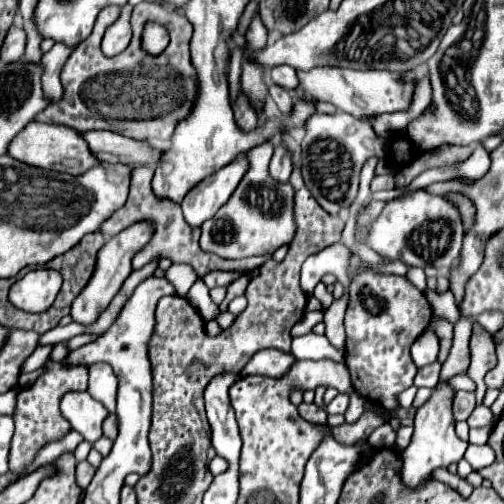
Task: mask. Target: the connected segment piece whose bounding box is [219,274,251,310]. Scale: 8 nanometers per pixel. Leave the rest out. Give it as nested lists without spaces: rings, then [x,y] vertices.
[[[241,274],[235,282],[231,282],[231,284],[227,286],[227,296],[225,296],[225,300],[219,304],[219,308],[221,308],[221,310],[227,310],[227,306],[229,306],[229,302],[231,302],[233,298],[243,296],[243,294],[245,294],[245,290],[247,290],[249,280],[251,280],[251,278],[249,278],[247,274]]]

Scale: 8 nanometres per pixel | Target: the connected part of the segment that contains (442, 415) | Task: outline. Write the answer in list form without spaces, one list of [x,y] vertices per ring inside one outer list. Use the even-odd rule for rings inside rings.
[[[439,382],[431,394],[431,398],[417,408],[415,414],[415,432],[409,448],[403,452],[403,470],[401,478],[407,486],[419,486],[423,480],[431,478],[435,468],[447,468],[451,462],[459,462],[467,450],[467,442],[459,440],[455,434],[455,418],[451,412],[455,390],[447,382]]]

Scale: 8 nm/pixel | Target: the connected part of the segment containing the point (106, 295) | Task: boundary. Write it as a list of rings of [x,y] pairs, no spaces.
[[[143,222],[143,224],[135,224],[129,226],[129,230],[123,230],[121,234],[113,236],[97,254],[97,268],[93,278],[89,280],[89,284],[85,286],[85,290],[75,298],[73,302],[73,310],[71,317],[73,321],[79,324],[93,324],[99,314],[111,304],[111,300],[115,298],[115,294],[119,292],[119,288],[123,286],[123,282],[127,280],[127,276],[133,272],[131,268],[131,258],[135,256],[135,252],[139,248],[143,248],[147,244],[147,240],[151,238],[151,224]]]

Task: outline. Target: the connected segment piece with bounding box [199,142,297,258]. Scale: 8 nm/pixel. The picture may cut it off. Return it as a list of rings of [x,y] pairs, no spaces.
[[[265,142],[251,152],[249,170],[237,186],[231,202],[223,206],[211,220],[201,226],[201,248],[205,252],[213,252],[221,258],[245,258],[245,256],[261,256],[273,254],[281,246],[289,246],[295,236],[295,220],[293,220],[293,186],[289,182],[277,182],[267,172],[269,160],[273,154],[273,144]]]

